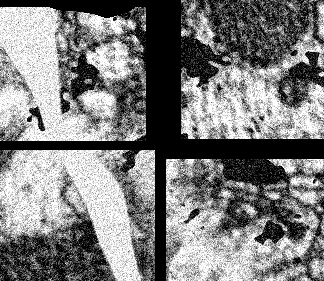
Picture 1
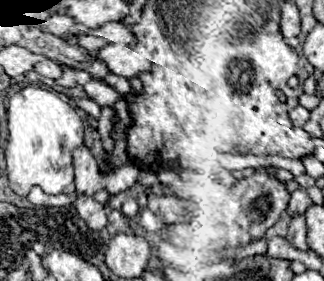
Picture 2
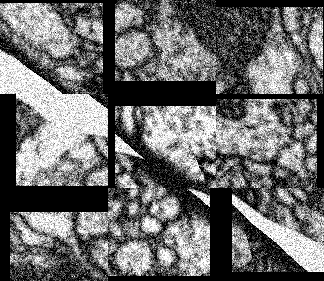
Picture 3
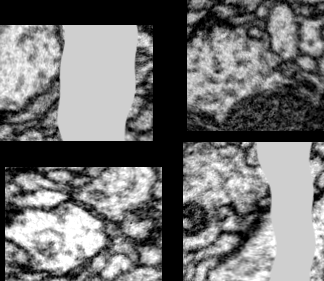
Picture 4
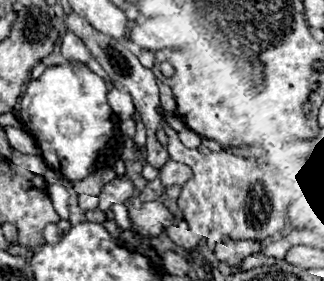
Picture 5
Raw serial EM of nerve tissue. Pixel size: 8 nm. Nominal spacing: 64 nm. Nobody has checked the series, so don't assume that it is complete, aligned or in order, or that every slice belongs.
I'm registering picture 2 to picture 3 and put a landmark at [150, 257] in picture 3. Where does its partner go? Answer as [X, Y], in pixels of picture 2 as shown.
[151, 252]

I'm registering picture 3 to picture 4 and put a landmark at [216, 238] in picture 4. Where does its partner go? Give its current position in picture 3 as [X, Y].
[234, 168]

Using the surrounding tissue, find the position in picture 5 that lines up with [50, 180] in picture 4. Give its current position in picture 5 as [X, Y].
[6, 146]

